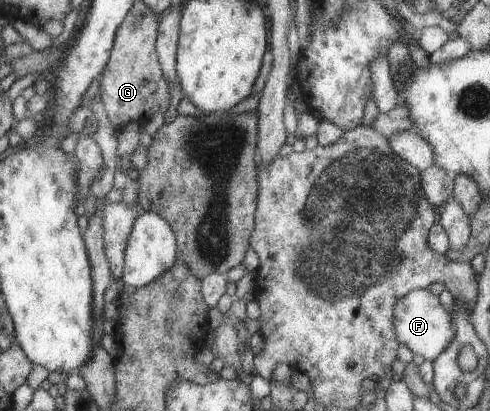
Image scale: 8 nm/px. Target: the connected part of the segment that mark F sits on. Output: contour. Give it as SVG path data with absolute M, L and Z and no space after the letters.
M427 288L412 289L399 297L393 305L393 331L397 337L397 343L403 345L413 354L421 355L424 360L430 362L449 345L453 339L453 325L449 309L445 309L437 300L437 296L429 293Z

